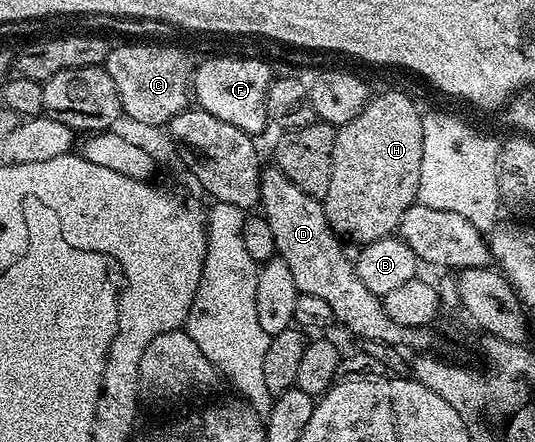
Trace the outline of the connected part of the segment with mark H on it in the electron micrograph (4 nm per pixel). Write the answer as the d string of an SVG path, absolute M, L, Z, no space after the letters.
M380 93L354 119L336 129L332 144L330 183L322 204L326 219L336 236L345 242L367 243L391 237L399 230L402 215L417 204L418 183L422 175L422 113L404 93Z

